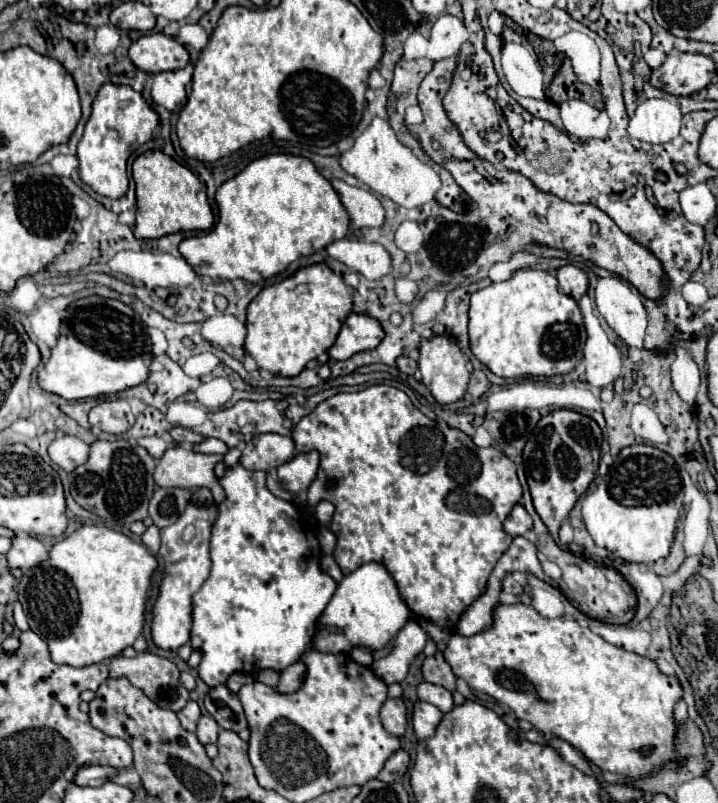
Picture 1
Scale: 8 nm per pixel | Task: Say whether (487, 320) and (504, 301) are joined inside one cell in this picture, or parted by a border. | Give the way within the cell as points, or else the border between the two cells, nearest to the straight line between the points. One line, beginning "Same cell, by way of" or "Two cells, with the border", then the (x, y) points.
Same cell, by way of (494, 309)

